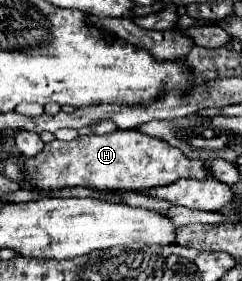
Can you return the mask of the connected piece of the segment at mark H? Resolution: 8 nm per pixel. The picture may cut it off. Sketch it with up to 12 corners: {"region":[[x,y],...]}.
{"region":[[132,131],[52,141],[34,191],[144,191],[204,161]]}

